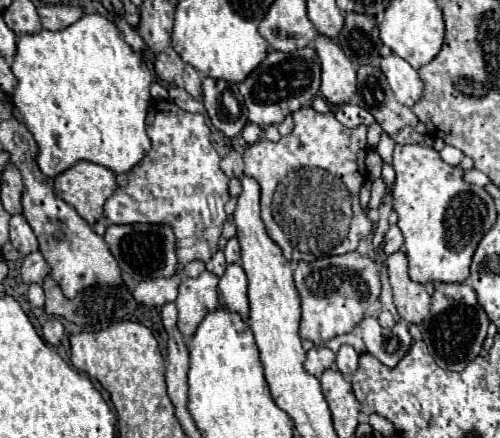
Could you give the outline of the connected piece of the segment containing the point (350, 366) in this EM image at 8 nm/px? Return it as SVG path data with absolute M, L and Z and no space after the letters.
M341 346L339 352L337 352L335 366L337 366L339 372L349 380L349 378L355 374L355 370L359 368L359 354L357 354L351 346Z

